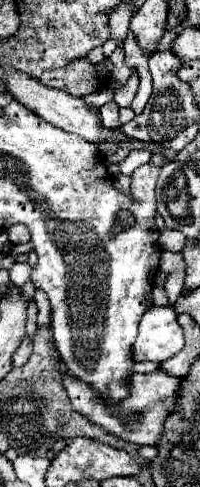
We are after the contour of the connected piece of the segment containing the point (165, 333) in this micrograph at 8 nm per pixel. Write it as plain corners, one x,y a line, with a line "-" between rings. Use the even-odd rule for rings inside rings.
153,306
147,310
139,324
139,334
133,344
135,362
165,362
175,356
183,346
183,330
177,322
177,314
171,306

